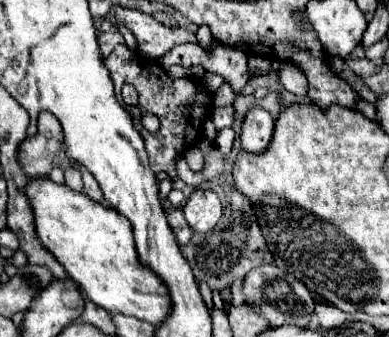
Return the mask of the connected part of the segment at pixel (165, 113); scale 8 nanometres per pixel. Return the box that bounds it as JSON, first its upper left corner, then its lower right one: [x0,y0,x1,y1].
[104,44,214,182]

